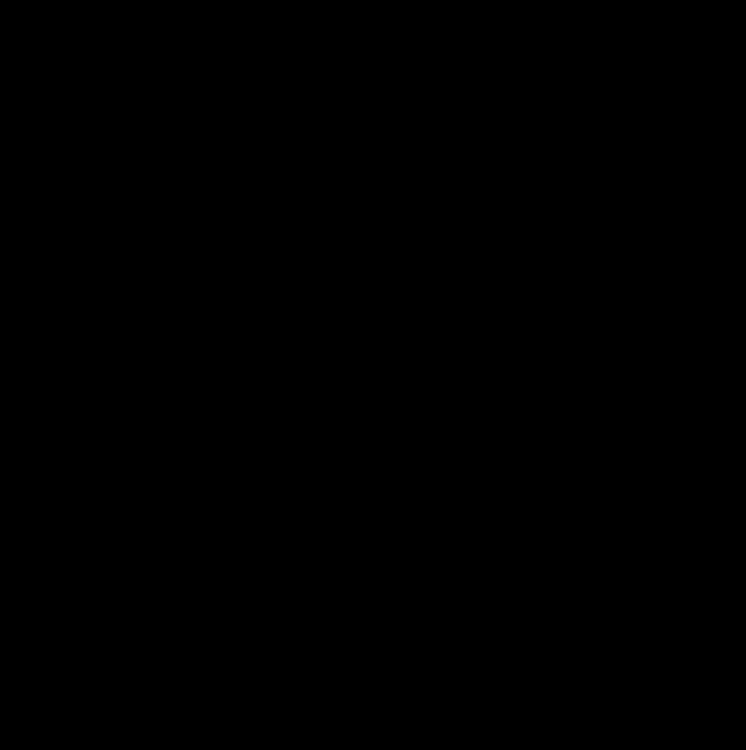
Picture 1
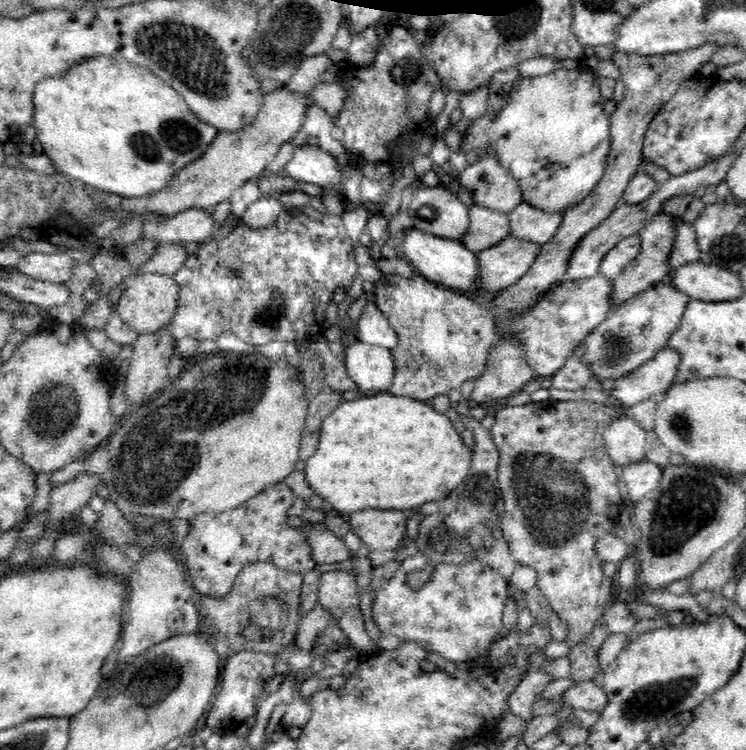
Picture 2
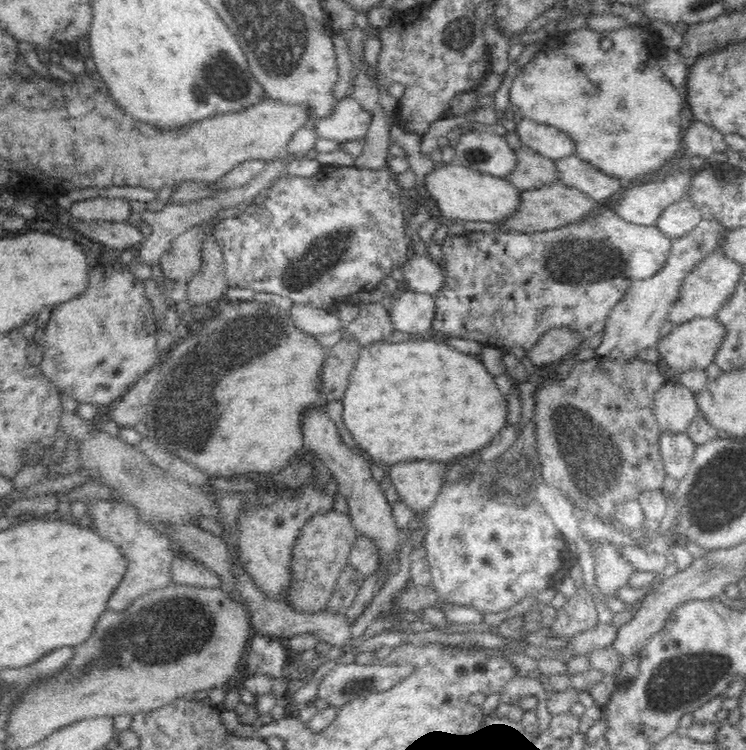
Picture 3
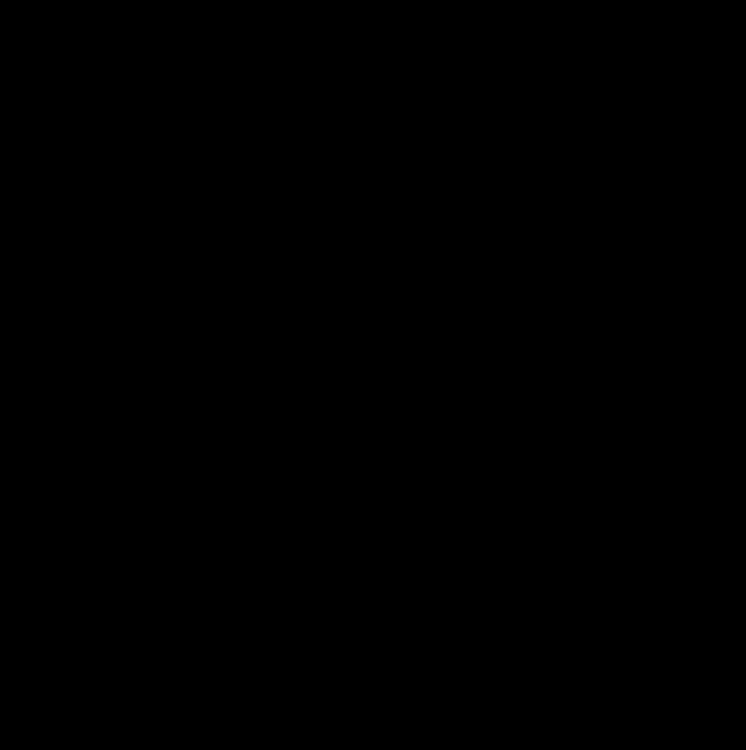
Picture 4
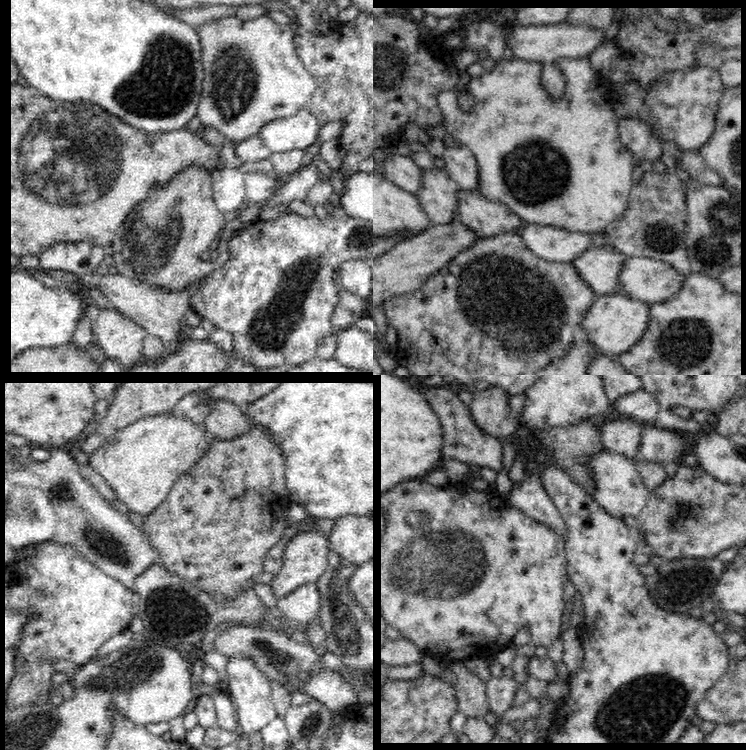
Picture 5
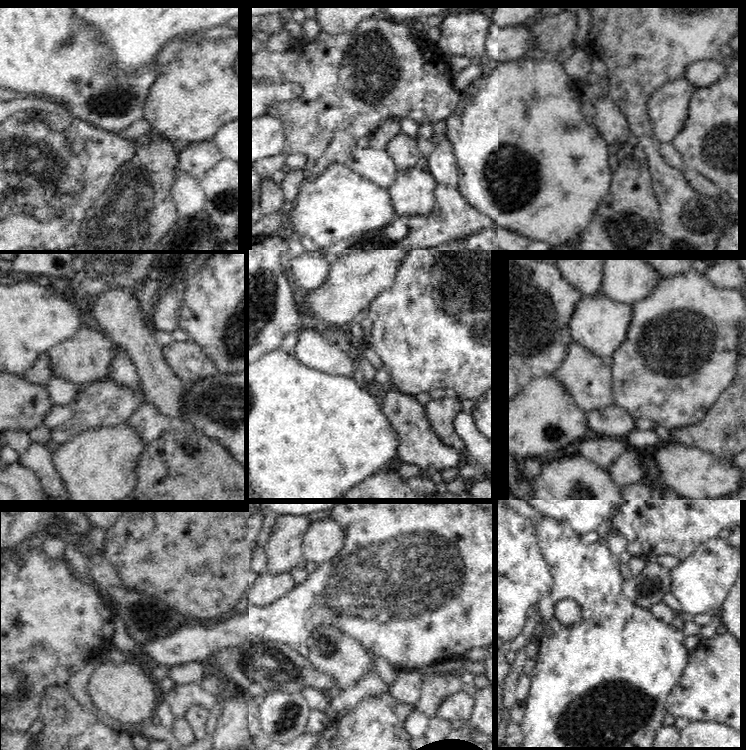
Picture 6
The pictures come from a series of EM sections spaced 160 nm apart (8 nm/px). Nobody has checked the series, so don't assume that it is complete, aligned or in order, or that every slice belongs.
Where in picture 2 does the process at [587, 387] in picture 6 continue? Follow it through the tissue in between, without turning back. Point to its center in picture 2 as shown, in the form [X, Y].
[655, 376]

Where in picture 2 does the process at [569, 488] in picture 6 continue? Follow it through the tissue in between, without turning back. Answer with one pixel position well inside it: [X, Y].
[643, 477]

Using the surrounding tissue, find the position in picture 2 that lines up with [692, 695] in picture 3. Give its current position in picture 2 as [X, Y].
[651, 722]

